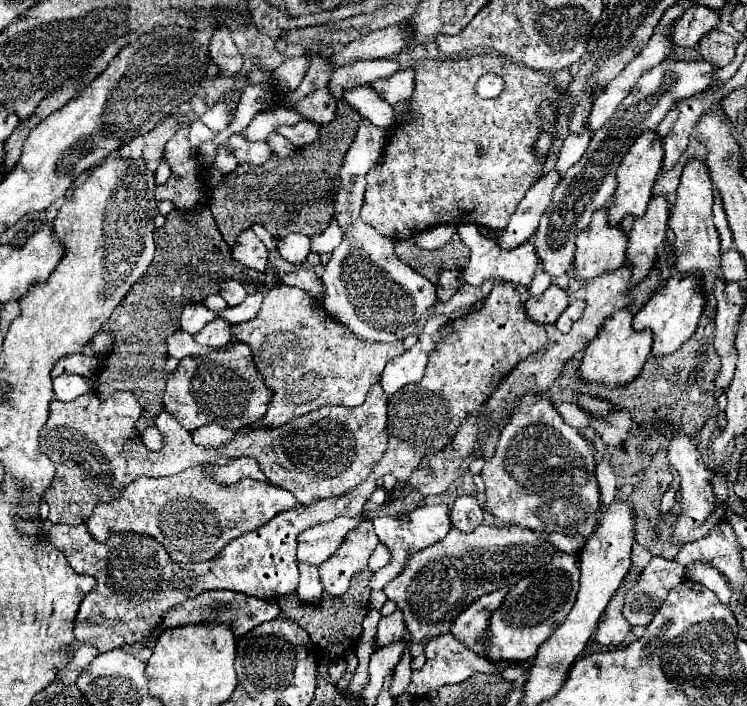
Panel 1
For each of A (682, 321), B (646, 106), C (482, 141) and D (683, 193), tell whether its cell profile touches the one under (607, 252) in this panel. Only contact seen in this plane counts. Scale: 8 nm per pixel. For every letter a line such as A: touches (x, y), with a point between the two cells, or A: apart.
A: apart
B: touches (581, 232)
C: apart
D: apart

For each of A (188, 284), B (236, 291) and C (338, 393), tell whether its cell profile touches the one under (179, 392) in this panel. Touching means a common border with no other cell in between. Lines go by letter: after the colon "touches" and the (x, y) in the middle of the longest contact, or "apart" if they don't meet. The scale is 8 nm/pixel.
A: touches (163, 393)
B: apart
C: touches (262, 377)

